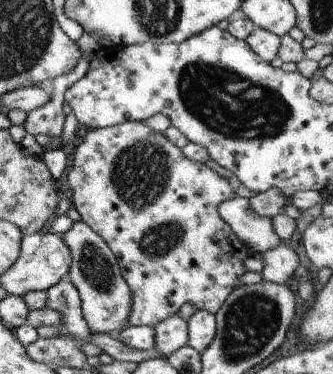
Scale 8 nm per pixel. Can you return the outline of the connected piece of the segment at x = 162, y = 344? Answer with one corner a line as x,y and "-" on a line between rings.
175,314
155,326
156,347
164,357
170,358
178,349
188,346
188,323

